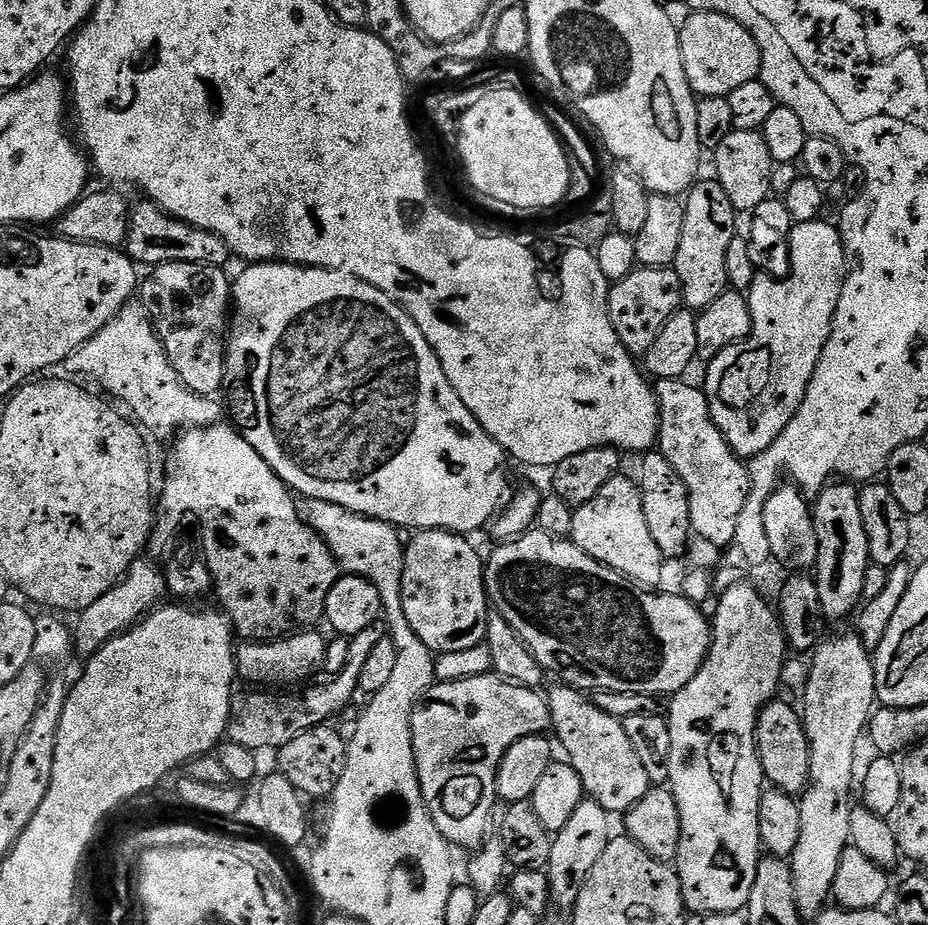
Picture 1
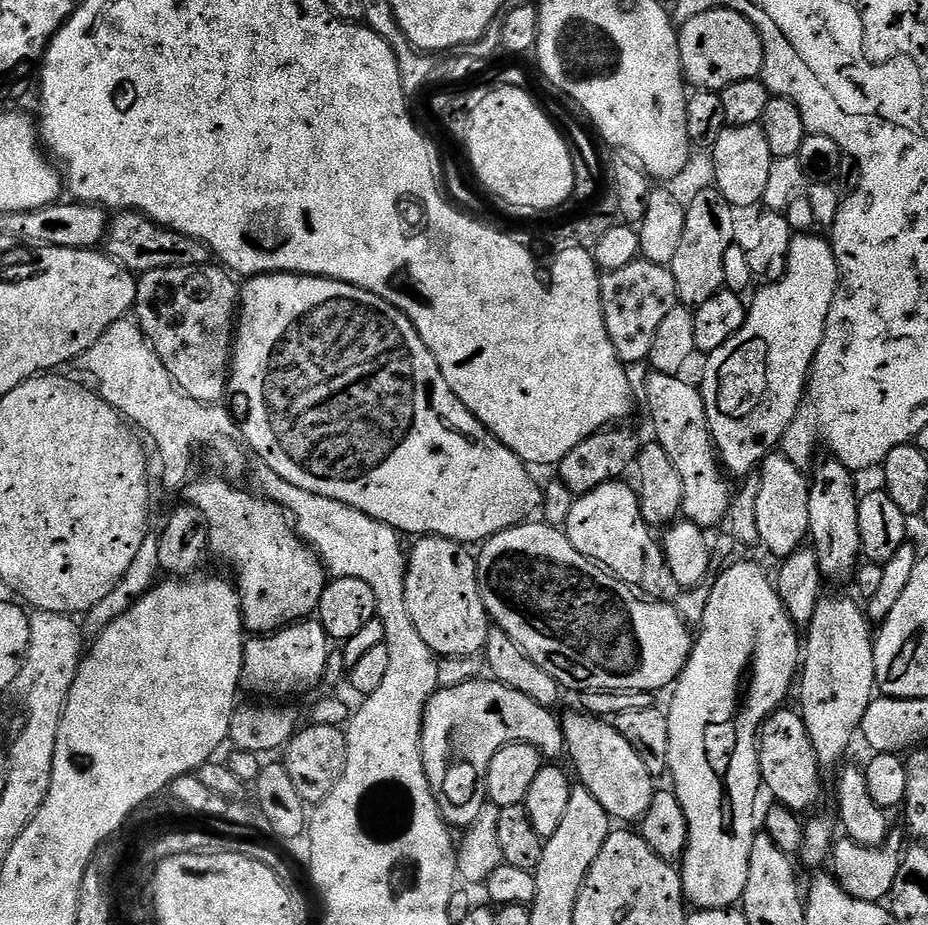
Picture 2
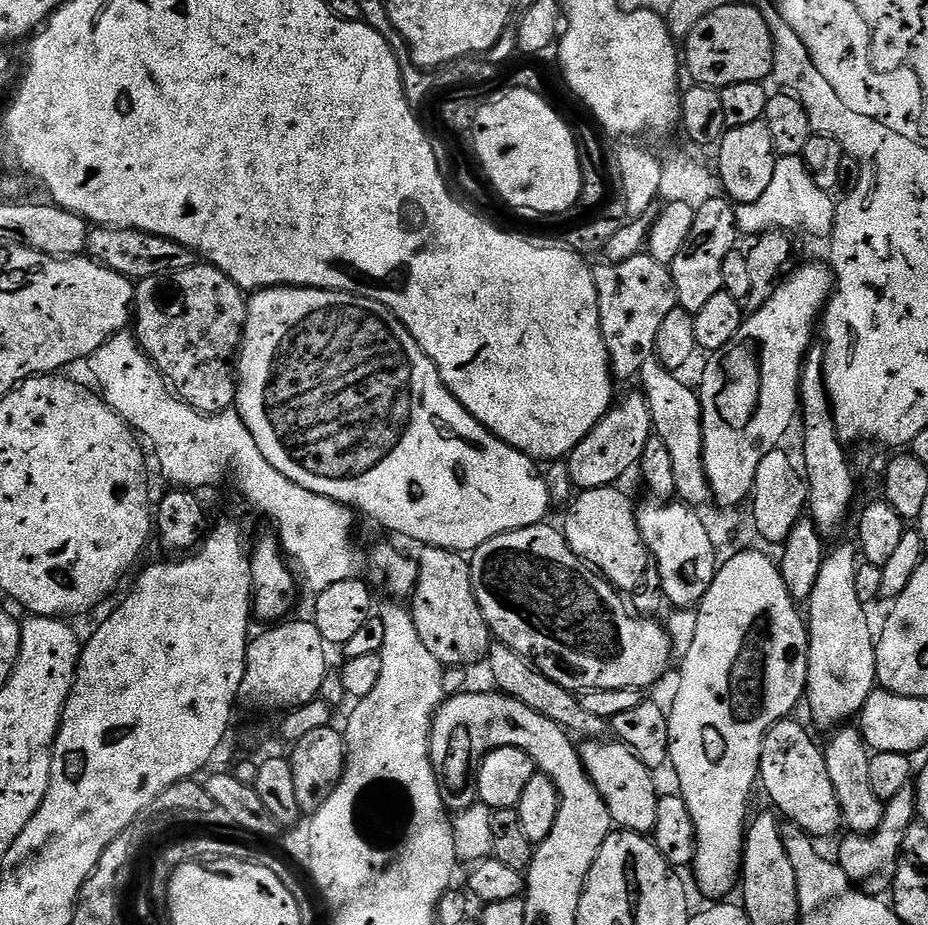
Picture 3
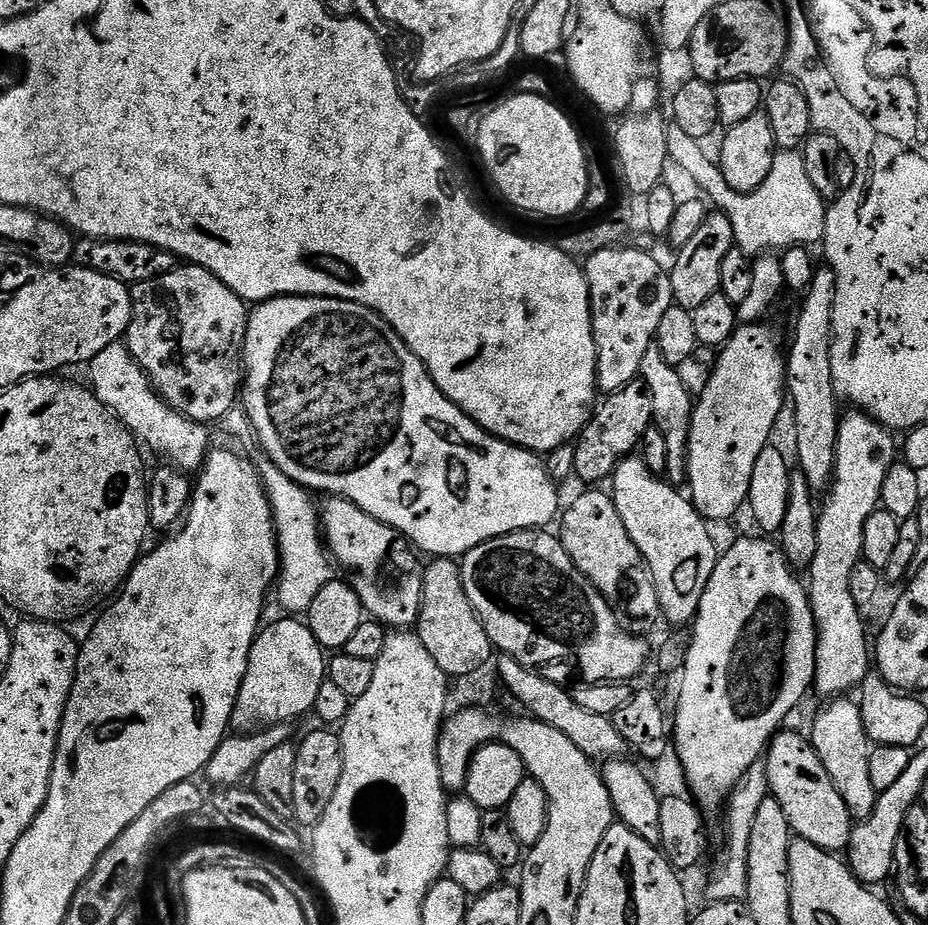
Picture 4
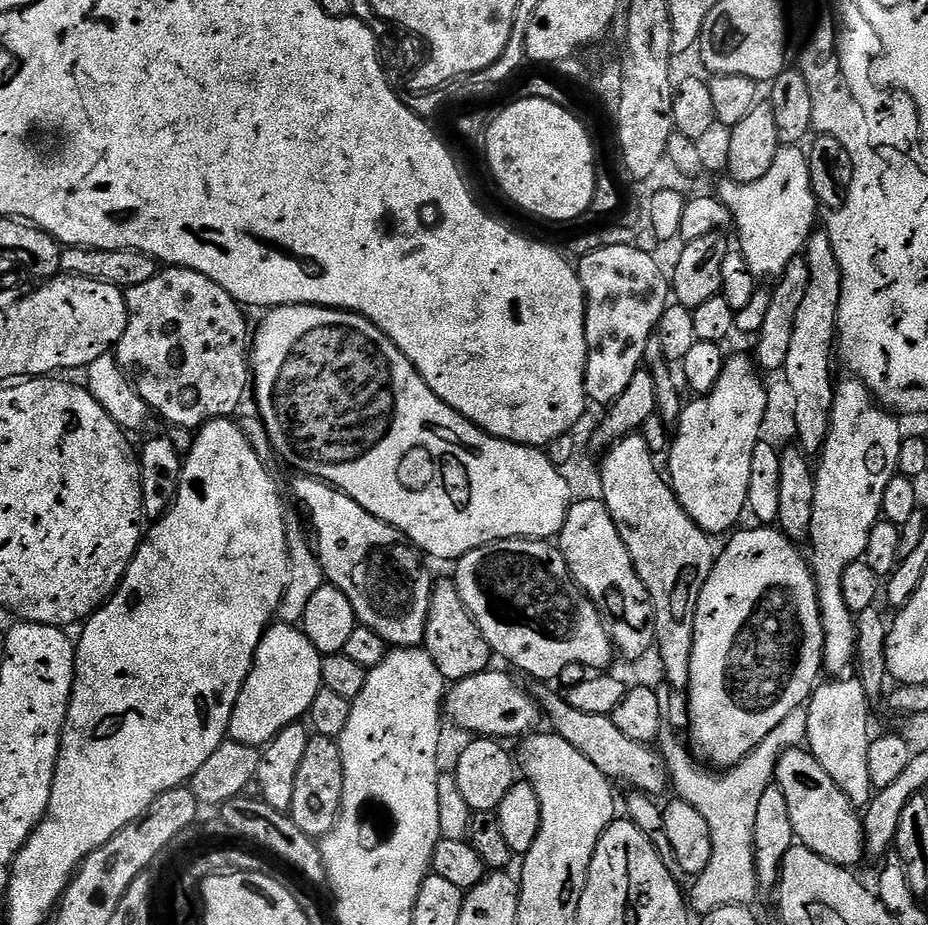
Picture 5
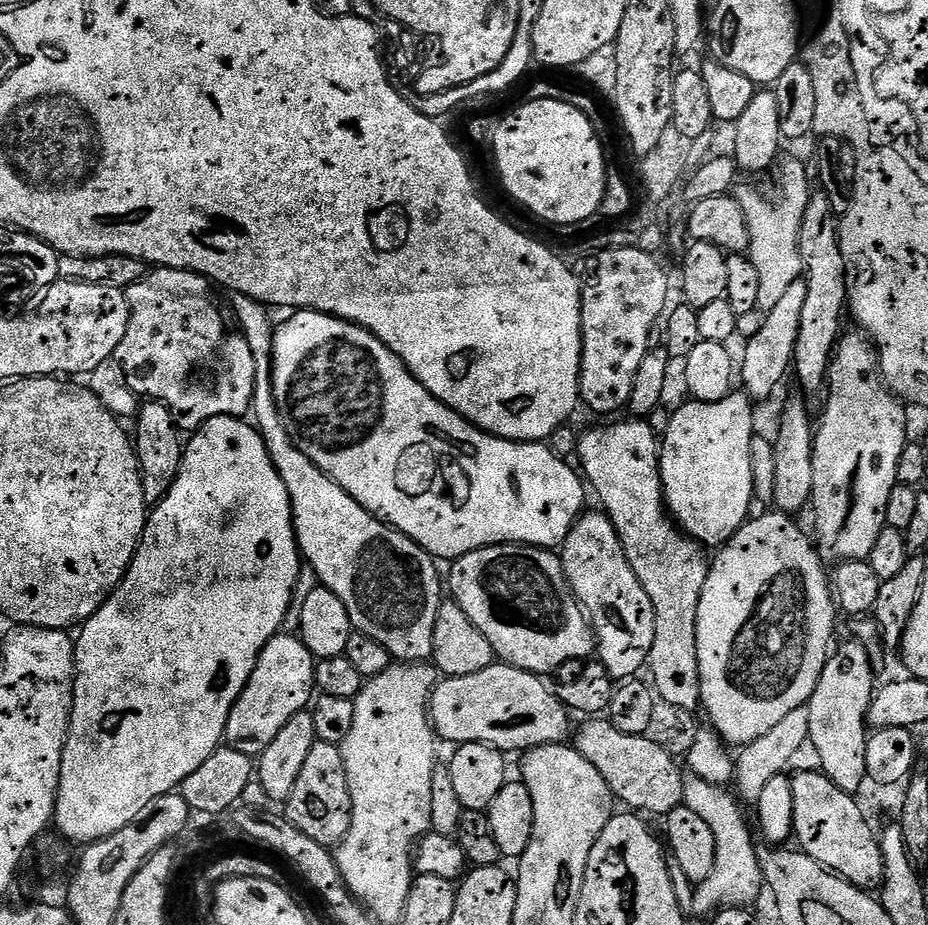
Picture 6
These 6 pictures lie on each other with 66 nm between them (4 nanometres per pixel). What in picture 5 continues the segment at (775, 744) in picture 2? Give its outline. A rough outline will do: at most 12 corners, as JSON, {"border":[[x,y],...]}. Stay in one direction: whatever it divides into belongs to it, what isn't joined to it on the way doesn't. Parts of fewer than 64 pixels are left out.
{"border":[[807,747],[774,784],[796,839],[849,870],[865,859],[857,805]]}

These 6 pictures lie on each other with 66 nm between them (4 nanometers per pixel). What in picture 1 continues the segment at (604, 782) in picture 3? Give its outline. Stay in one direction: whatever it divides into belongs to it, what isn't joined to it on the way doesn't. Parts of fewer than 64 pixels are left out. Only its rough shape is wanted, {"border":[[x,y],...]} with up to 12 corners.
{"border":[[578,688],[547,693],[587,799],[623,814],[648,793],[621,717]]}

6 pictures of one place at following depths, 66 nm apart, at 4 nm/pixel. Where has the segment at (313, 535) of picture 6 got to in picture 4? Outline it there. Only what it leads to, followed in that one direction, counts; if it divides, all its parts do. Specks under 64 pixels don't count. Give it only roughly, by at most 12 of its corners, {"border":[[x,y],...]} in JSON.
{"border":[[340,496],[319,513],[327,551],[365,613],[420,617],[425,569],[393,528]]}

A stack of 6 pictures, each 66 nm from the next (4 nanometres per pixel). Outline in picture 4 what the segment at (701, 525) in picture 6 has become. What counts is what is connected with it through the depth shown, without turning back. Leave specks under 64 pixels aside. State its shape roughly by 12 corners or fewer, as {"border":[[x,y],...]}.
{"border":[[737,327],[692,409],[686,480],[745,507],[786,402],[775,330]]}

